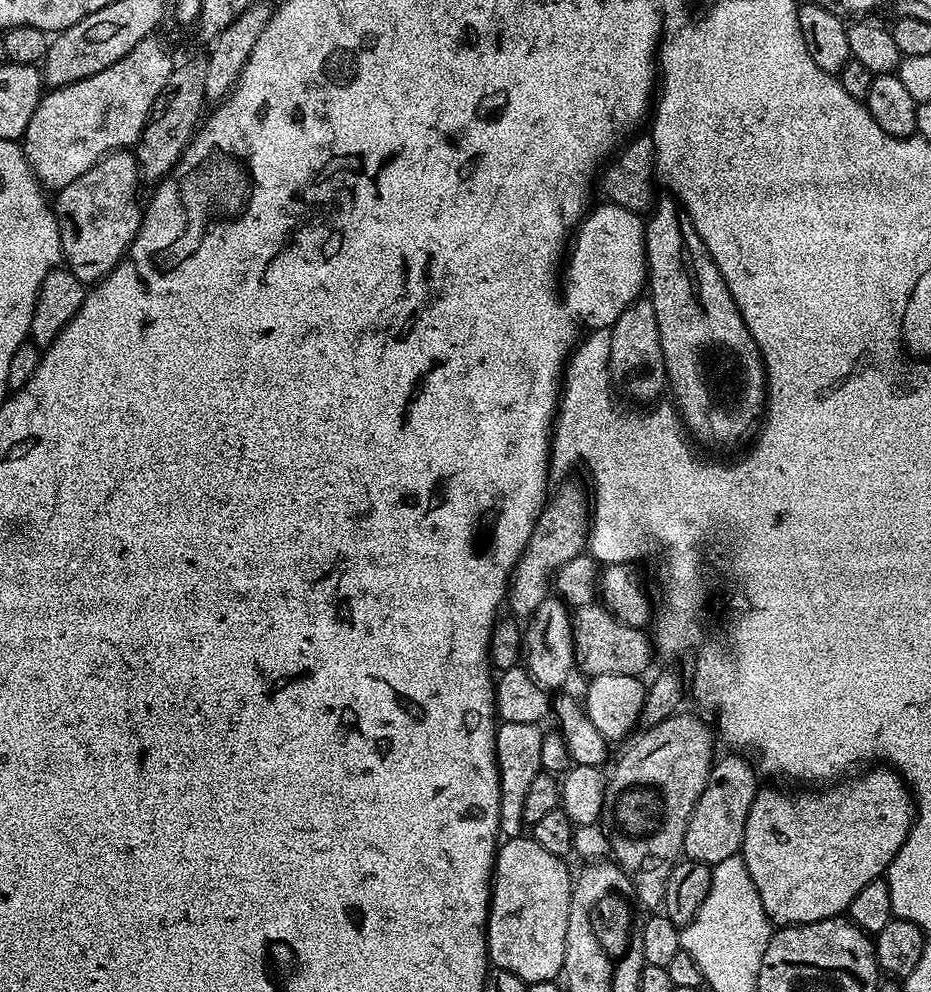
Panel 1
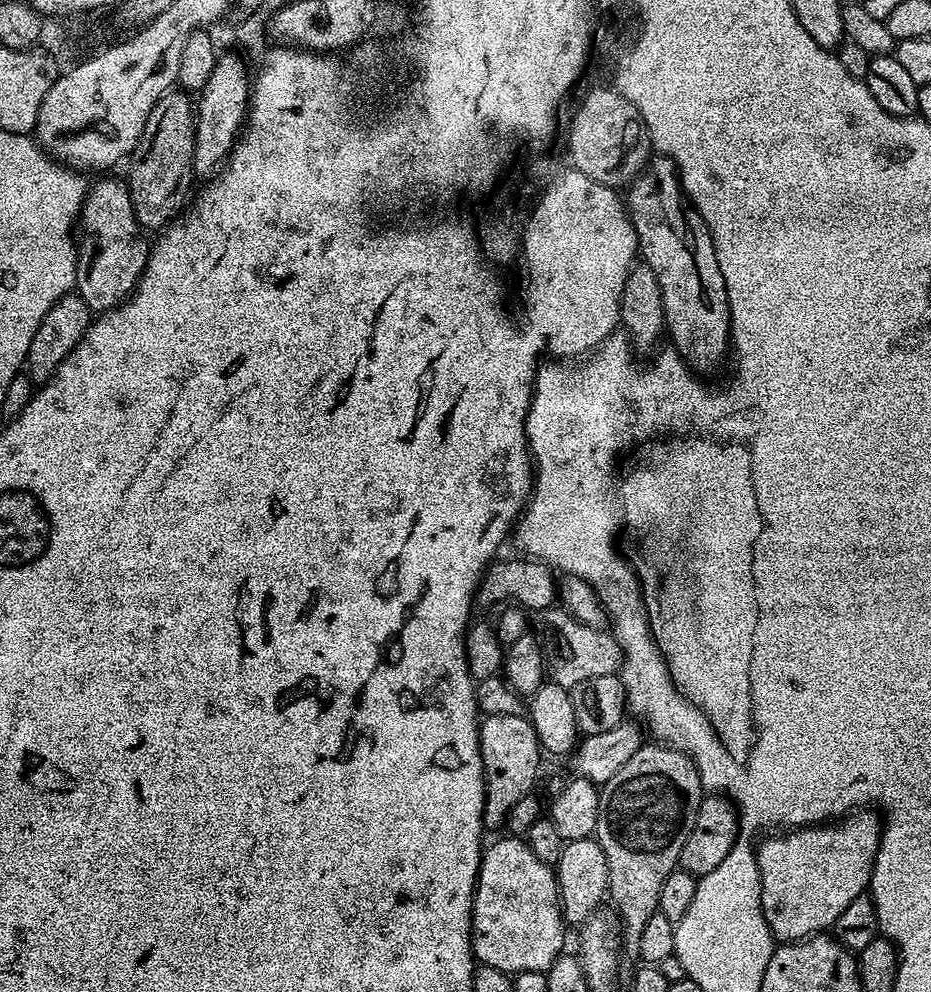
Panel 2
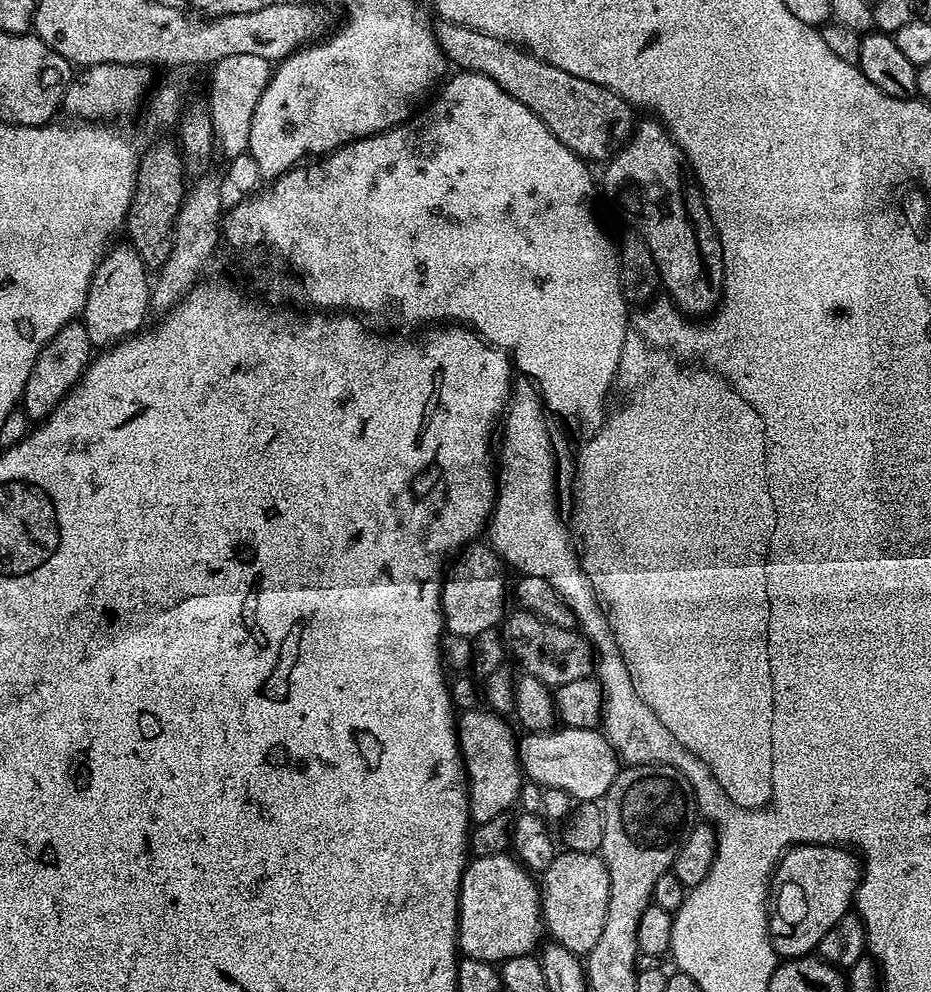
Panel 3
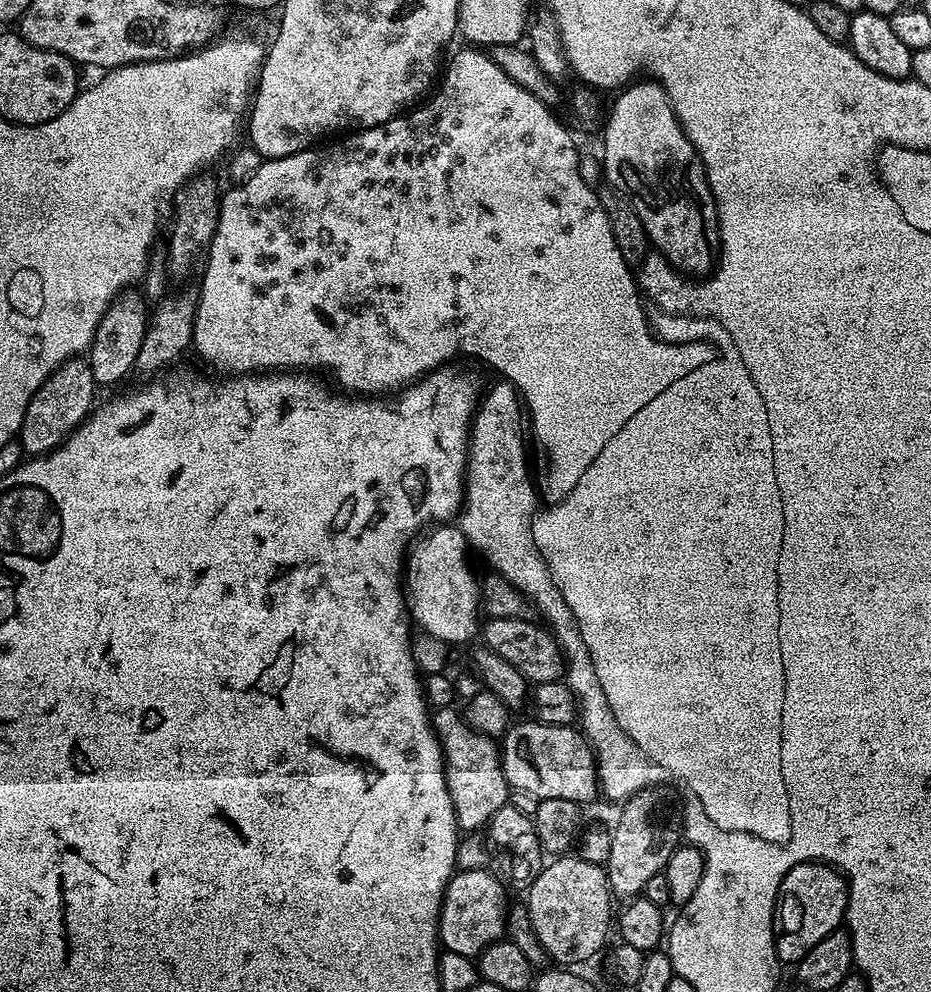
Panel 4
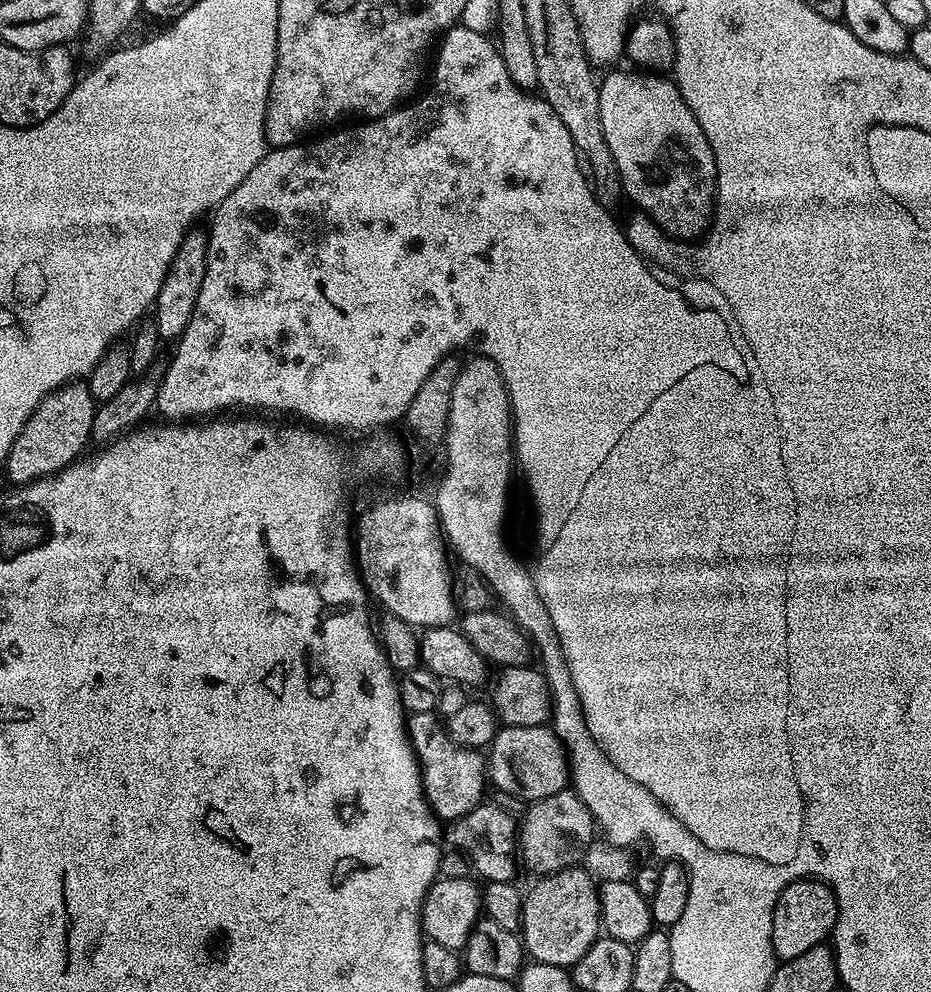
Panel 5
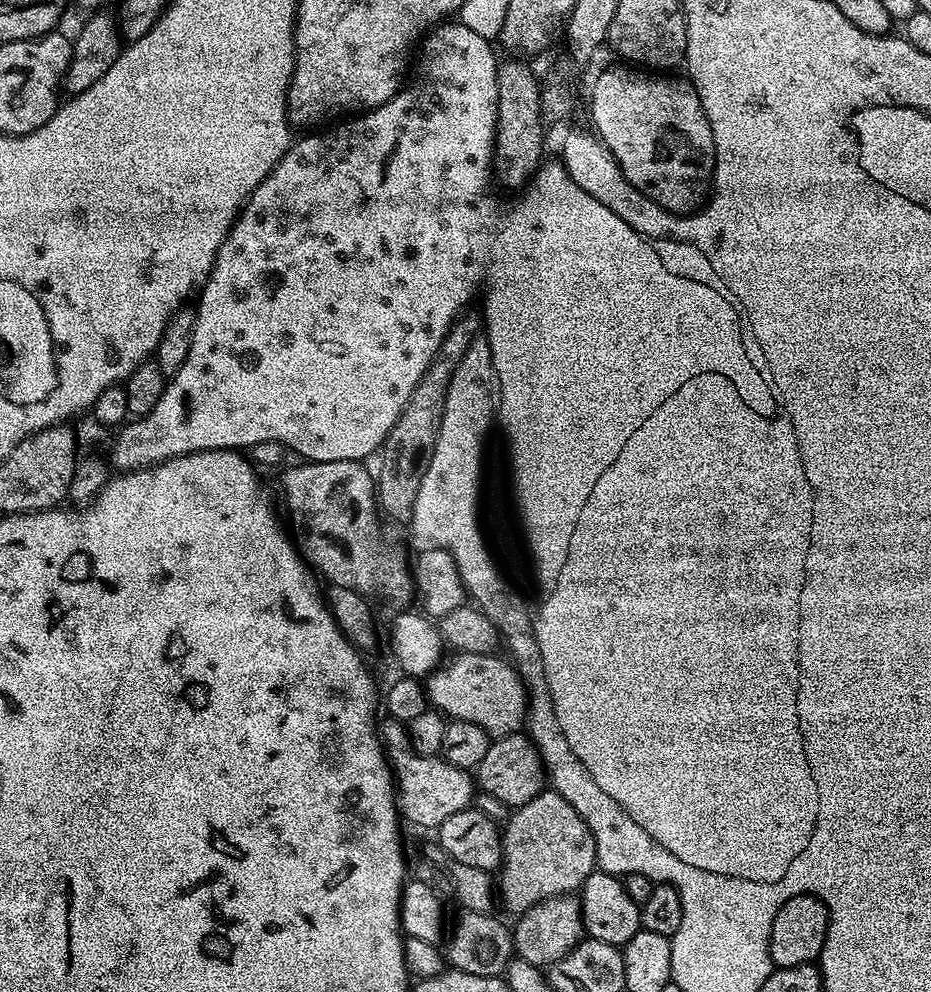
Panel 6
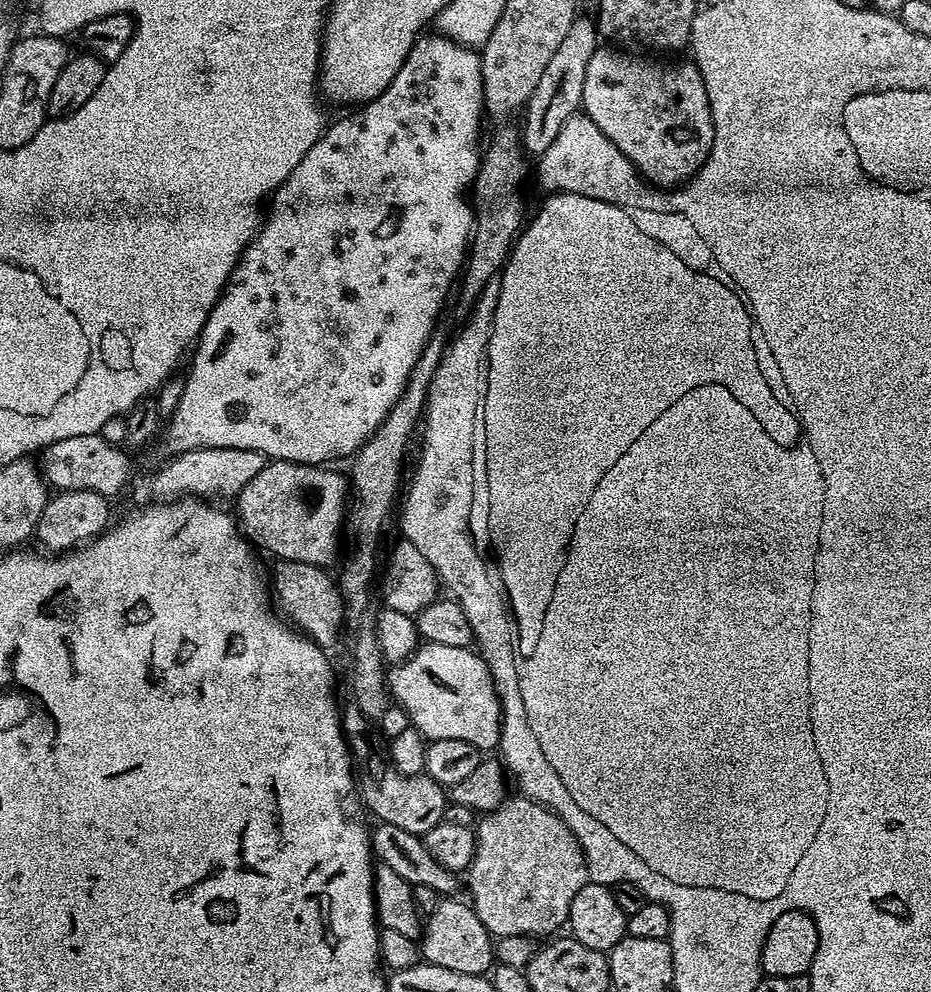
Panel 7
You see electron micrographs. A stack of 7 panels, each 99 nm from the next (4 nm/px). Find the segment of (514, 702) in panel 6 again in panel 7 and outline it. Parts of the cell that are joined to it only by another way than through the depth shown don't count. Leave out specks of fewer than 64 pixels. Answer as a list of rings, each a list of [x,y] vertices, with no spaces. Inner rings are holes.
[[[421,643],[416,651],[404,661],[397,664],[387,673],[387,687],[391,699],[406,710],[413,728],[417,728],[425,741],[431,742],[442,738],[461,739],[470,742],[481,754],[488,754],[500,747],[501,704],[491,670],[480,655],[471,647],[438,646]]]

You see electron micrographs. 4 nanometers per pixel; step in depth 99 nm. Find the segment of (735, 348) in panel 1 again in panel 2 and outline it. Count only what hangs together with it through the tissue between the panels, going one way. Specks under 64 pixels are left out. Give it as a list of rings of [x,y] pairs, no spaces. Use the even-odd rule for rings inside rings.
[[[657,155],[643,172],[632,179],[626,188],[626,207],[628,216],[636,231],[636,242],[643,263],[658,274],[658,286],[662,286],[662,306],[664,307],[664,326],[671,347],[680,353],[688,367],[697,373],[705,374],[720,364],[723,356],[730,352],[732,323],[730,322],[730,306],[726,282],[722,278],[722,270],[718,266],[718,258],[714,250],[714,242],[710,238],[710,230],[696,209],[686,203],[684,190],[680,186],[680,177],[676,174],[676,164],[669,156]]]

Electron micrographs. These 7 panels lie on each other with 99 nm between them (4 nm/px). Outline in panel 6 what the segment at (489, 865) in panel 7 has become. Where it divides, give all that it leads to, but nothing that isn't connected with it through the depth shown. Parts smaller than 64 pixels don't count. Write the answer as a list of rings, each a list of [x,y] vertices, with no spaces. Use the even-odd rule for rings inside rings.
[[[555,790],[540,792],[511,815],[508,825],[505,823],[502,828],[504,857],[500,860],[498,869],[498,900],[514,914],[526,912],[543,900],[575,893],[591,872],[597,871],[596,847],[591,830],[578,810],[574,810],[574,806],[570,806],[570,802],[566,802],[566,798],[559,796]]]

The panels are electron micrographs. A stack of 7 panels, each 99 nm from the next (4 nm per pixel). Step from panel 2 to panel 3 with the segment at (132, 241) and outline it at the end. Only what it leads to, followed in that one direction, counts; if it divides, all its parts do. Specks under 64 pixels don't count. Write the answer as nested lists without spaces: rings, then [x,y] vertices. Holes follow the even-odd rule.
[[[134,247],[115,248],[105,252],[103,260],[97,264],[82,313],[86,334],[90,334],[90,342],[100,350],[126,340],[129,336],[135,336],[145,327],[144,319],[150,316],[152,302],[150,269]]]

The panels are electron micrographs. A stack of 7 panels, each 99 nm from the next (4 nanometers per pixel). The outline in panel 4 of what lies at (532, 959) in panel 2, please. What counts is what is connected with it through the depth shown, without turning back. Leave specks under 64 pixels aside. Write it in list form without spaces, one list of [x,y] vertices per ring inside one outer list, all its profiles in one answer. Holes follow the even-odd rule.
[[[487,867],[469,872],[457,871],[444,891],[439,943],[449,952],[476,958],[496,940],[505,939],[510,907],[507,894],[504,881]]]

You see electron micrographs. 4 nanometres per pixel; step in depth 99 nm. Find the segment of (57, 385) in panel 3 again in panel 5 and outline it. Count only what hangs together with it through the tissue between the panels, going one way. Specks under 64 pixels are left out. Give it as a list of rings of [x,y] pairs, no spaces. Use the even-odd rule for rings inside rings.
[[[73,382],[54,390],[37,406],[26,426],[14,438],[14,446],[8,455],[6,475],[13,485],[33,484],[48,476],[69,468],[85,455],[92,439],[94,414],[98,402],[90,394],[87,383]]]

